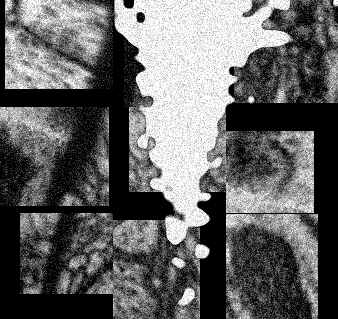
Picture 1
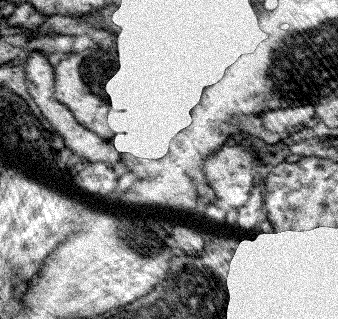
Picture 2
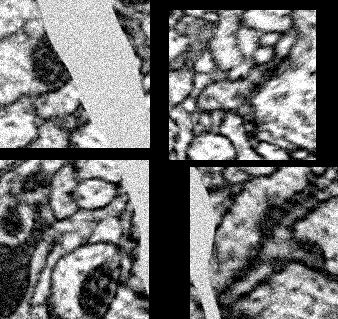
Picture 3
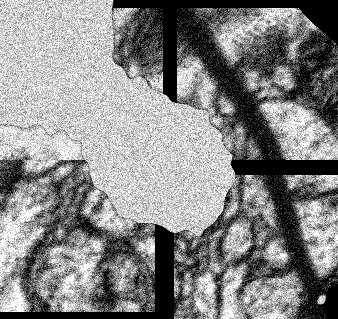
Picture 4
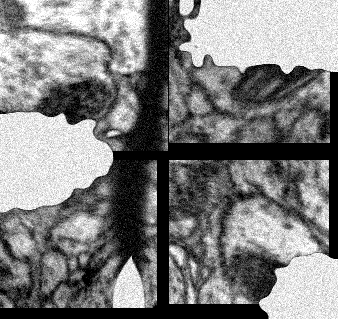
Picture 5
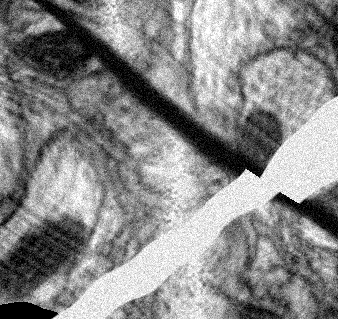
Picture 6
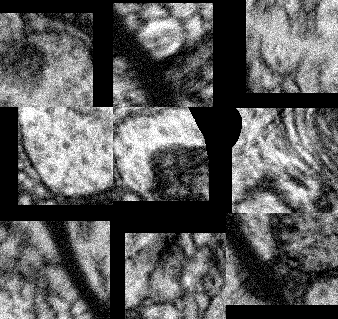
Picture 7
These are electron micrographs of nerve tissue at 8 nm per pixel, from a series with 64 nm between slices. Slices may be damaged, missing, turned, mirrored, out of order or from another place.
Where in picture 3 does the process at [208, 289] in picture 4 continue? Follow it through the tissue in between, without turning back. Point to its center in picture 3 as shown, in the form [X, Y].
[176, 87]

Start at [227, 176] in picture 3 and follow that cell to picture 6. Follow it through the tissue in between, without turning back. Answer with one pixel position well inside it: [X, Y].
[139, 149]

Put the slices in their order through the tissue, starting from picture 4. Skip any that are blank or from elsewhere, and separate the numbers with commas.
4, 1, 7, 2, 6, 5, 3

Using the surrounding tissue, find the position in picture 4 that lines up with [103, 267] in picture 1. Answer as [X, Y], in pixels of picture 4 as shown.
[120, 307]

